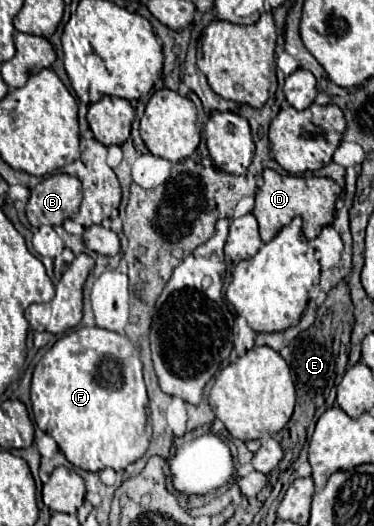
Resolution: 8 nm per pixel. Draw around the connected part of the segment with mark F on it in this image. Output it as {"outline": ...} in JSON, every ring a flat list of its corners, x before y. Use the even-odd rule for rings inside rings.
{"outline":[[99,326,79,328,59,338,35,366,31,382,33,418,37,426,57,442,57,446,73,466,89,472,103,468,121,472,127,464,137,462,146,453,152,437,150,431,146,436,149,398,141,370,143,364,139,350,129,342,127,336,109,332]]}

